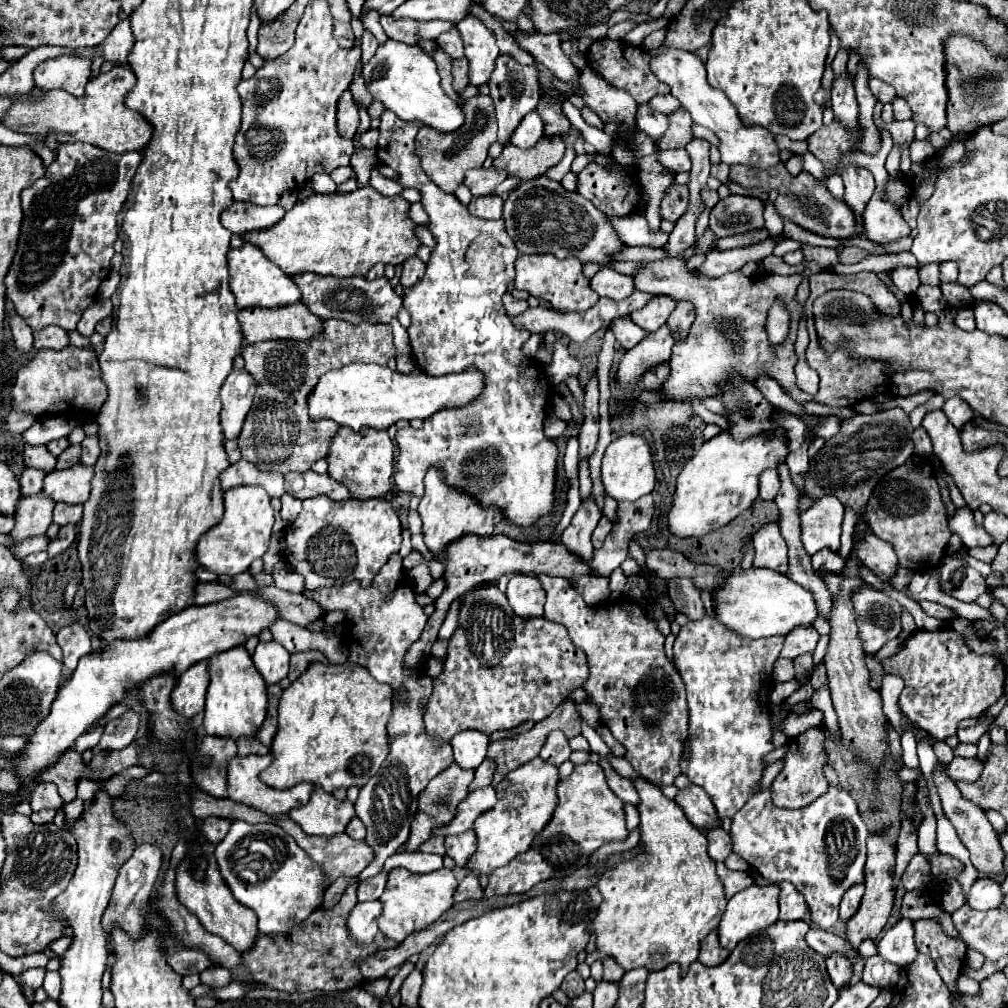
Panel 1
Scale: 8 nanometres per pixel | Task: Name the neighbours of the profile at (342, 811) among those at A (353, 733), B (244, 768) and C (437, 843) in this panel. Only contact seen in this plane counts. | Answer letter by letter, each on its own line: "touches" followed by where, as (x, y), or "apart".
A: touches (323, 788)
B: touches (305, 804)
C: apart

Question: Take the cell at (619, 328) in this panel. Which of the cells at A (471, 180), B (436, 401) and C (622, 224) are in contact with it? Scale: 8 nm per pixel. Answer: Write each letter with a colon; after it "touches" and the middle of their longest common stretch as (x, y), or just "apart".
A: apart
B: apart
C: apart

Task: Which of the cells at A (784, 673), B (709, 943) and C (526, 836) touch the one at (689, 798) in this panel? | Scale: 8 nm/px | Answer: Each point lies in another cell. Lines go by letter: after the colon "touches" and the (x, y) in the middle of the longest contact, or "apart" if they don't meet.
A: apart
B: apart
C: apart

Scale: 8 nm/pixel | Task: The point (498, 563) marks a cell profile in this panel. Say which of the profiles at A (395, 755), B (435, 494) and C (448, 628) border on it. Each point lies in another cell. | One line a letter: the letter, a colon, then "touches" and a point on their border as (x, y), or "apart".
A: touches (411, 646)
B: touches (464, 535)
C: touches (446, 612)

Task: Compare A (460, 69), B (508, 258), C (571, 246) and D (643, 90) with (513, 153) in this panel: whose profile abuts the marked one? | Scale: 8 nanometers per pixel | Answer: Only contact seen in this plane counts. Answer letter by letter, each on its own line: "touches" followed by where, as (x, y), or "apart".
A: apart
B: apart
C: touches (533, 177)
D: apart

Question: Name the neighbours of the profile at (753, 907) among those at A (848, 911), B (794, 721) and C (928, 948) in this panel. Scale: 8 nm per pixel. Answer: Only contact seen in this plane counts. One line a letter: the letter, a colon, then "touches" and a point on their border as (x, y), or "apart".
A: apart
B: apart
C: apart

